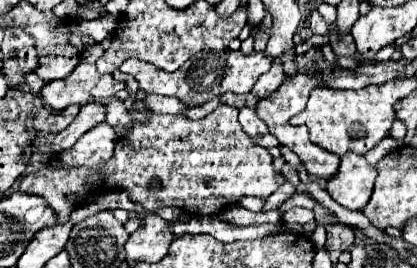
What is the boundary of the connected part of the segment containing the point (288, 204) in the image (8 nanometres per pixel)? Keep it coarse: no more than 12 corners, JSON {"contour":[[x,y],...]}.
{"contour":[[294,193],[278,211],[284,215],[294,205],[312,209],[316,201],[310,195]]}

